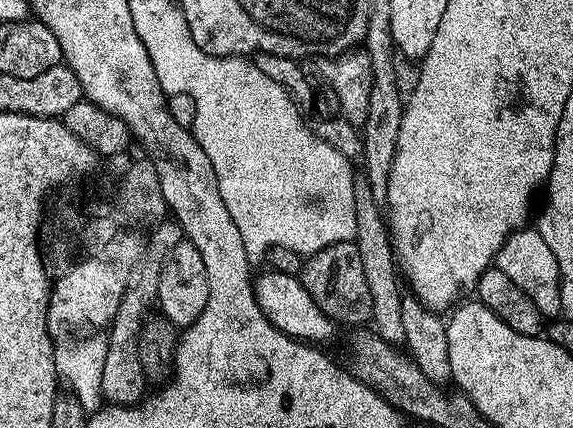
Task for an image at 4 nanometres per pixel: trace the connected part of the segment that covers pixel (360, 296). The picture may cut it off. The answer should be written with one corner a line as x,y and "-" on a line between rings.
351,240
326,246
303,261
298,277
310,298
337,325
364,326
372,319
370,286
366,286
366,270
362,270
362,254

